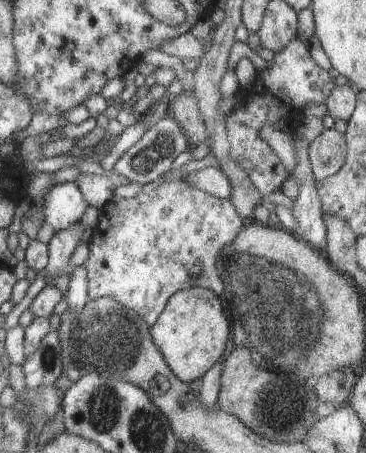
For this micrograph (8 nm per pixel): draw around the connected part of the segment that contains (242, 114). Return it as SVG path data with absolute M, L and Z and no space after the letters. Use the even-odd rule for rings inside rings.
M297 37L267 61L267 72L262 70L256 72L254 83L242 93L237 107L226 115L225 124L232 159L248 173L261 194L269 195L280 190L282 183L290 174L271 145L260 135L262 126L270 124L280 129L276 126L280 119L286 119L286 123L289 123L293 117L300 117L300 113L294 113L291 109L304 109L304 105L310 101L324 104L335 86L335 80L330 77L328 71L318 66L310 54L309 46Z

